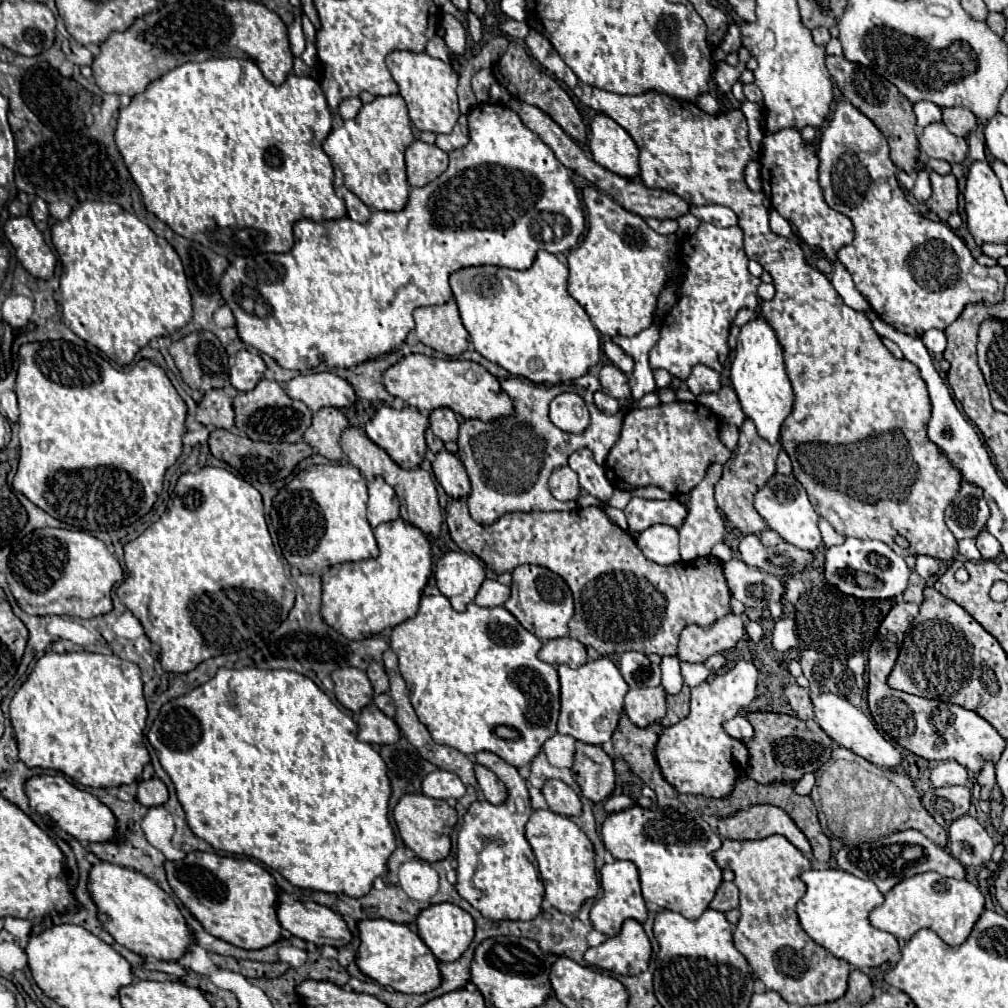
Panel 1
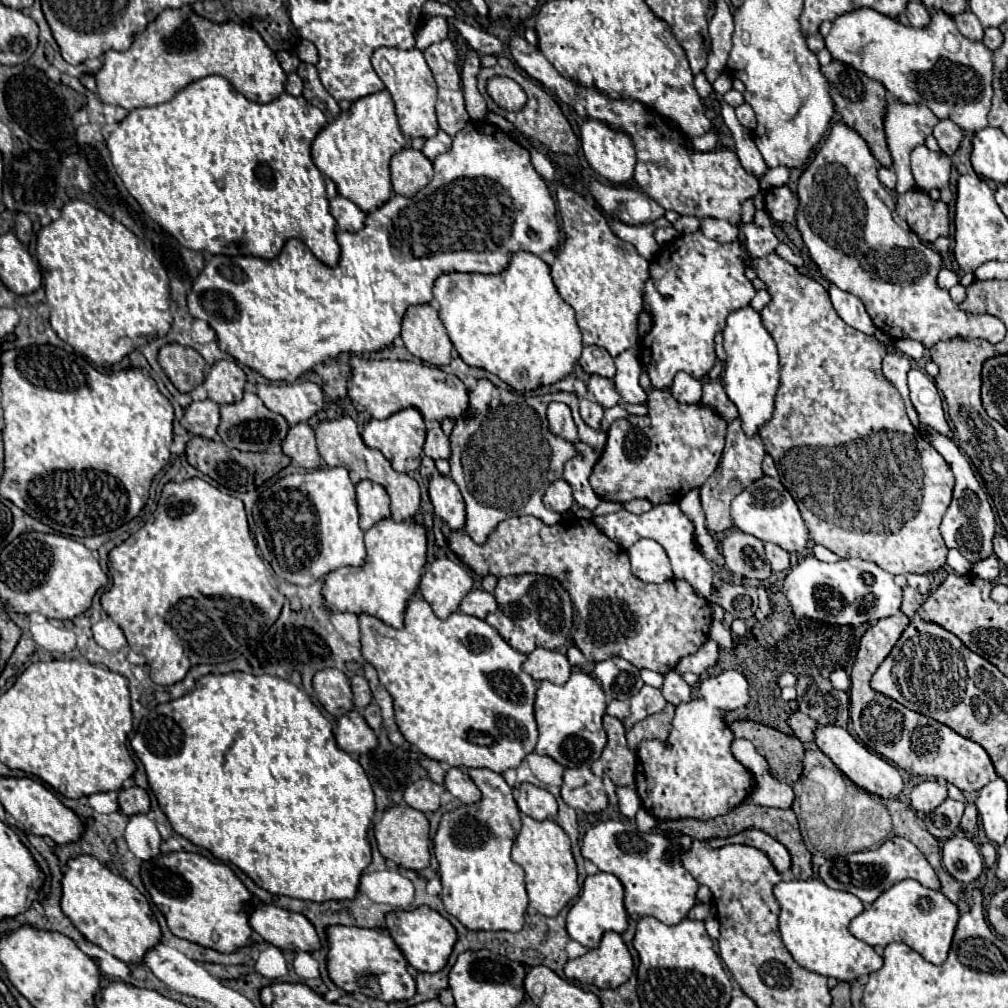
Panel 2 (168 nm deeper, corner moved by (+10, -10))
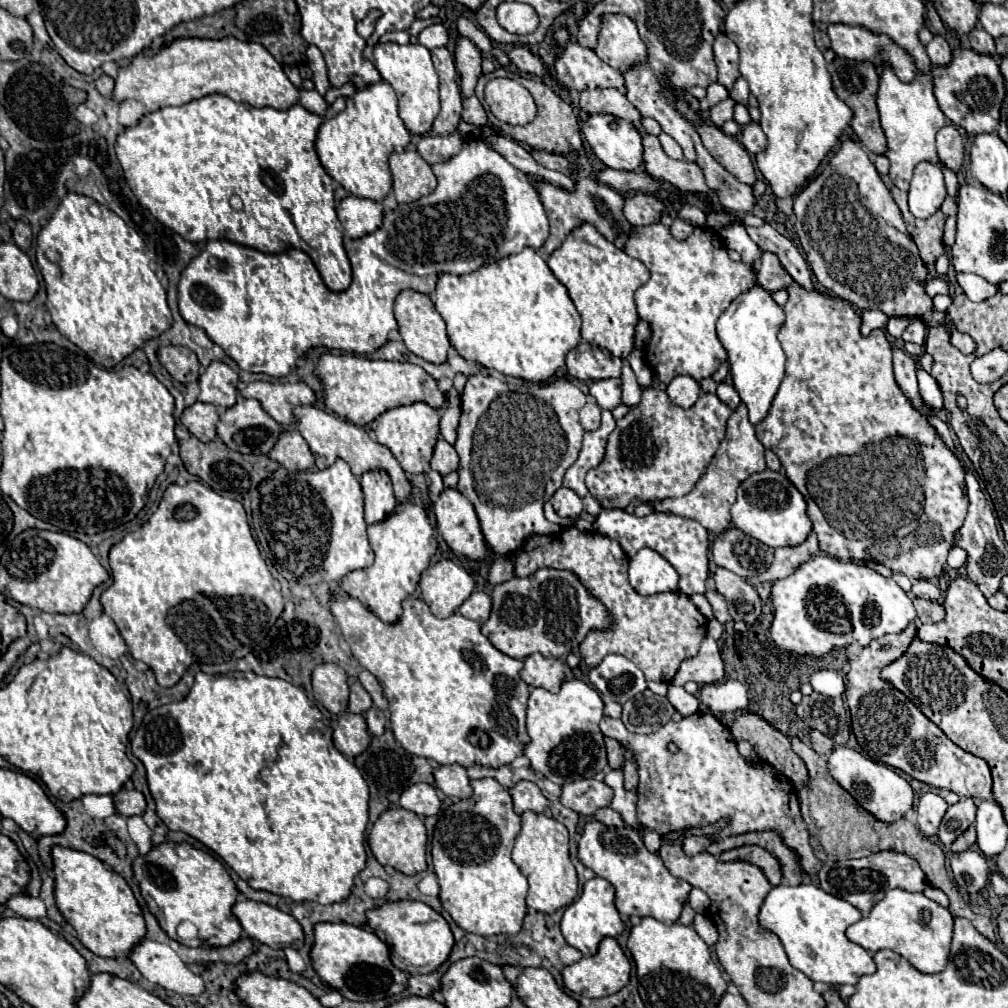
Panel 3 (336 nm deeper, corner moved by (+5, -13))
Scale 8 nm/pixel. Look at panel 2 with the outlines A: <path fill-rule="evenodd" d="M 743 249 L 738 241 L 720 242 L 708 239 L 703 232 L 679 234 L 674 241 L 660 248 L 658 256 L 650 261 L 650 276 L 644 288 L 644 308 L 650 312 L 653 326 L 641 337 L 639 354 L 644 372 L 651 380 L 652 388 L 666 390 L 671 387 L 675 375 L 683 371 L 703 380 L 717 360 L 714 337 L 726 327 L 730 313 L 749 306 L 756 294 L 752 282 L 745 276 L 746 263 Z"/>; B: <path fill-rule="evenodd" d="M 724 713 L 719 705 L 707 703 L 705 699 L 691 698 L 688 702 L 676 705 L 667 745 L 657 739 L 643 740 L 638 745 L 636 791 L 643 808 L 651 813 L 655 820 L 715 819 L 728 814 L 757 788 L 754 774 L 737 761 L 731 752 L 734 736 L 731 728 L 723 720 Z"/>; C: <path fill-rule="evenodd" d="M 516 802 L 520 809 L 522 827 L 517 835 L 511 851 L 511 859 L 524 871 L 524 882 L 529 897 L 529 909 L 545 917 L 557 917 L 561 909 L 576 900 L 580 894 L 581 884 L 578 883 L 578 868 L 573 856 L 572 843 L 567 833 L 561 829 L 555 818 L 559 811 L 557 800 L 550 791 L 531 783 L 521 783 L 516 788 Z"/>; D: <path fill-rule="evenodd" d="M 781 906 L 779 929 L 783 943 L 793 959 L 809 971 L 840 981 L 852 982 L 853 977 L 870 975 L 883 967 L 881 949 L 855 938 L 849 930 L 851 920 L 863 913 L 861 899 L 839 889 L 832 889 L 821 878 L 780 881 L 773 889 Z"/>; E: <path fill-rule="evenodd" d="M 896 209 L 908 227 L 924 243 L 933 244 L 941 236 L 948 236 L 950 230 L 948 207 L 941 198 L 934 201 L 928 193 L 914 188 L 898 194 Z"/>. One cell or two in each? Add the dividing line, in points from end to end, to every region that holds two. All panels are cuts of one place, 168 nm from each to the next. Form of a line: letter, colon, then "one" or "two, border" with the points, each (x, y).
A: one
B: one
C: two, border (521, 813), (528, 814), (537, 820), (544, 820), (546, 818), (554, 820)
D: one
E: one

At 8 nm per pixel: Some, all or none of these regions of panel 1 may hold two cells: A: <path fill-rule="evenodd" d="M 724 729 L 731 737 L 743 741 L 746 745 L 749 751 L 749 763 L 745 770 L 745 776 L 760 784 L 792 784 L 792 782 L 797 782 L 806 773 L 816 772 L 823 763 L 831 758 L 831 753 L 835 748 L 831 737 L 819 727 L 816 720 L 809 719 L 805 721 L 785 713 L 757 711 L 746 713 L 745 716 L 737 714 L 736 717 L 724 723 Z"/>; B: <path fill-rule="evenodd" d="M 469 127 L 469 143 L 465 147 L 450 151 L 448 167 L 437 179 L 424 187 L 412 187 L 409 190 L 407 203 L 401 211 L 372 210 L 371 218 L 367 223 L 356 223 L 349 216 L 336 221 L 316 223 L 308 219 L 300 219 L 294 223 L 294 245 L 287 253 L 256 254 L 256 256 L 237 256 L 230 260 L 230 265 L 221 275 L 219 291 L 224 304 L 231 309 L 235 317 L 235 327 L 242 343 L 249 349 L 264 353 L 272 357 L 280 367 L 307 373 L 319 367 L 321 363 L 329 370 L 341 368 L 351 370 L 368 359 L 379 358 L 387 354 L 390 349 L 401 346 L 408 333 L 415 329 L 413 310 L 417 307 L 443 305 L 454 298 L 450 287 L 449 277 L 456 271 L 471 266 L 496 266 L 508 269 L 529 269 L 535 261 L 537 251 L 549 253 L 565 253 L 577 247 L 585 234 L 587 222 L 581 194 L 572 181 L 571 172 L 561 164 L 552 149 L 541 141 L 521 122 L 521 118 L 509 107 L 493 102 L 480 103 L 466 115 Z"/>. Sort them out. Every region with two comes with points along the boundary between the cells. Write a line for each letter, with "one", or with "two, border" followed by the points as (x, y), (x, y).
A: two, border (744, 716), (753, 729), (753, 736), (744, 742)
B: one

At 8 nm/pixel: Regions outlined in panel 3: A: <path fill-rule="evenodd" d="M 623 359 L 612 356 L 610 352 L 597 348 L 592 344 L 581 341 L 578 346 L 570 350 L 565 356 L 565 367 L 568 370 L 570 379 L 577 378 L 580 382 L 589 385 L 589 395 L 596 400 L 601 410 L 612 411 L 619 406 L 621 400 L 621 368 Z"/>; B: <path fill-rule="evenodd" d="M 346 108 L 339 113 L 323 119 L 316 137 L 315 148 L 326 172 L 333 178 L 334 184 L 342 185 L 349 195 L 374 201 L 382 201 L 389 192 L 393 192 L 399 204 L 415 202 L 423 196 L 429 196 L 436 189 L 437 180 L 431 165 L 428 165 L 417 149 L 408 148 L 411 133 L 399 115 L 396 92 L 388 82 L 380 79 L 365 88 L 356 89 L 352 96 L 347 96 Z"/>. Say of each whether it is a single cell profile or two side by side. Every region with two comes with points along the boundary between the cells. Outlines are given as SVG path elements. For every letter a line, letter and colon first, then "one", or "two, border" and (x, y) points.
A: two, border (620, 379), (617, 377), (607, 377), (595, 379), (588, 384)
B: two, border (407, 148), (401, 151), (394, 151), (388, 158), (388, 167), (392, 179), (391, 191)

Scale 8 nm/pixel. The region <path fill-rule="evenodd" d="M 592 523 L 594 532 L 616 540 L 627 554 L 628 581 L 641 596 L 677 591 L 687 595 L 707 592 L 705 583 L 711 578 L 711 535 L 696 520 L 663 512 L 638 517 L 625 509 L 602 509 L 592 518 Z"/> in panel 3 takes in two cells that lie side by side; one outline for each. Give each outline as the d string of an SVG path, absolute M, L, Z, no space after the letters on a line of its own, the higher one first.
M602 509L592 518L593 531L608 536L620 544L628 557L634 556L642 548L650 548L668 560L679 575L679 591L682 594L705 594L705 583L711 578L710 540L708 530L691 518L674 516L663 512L651 512L648 516L638 517L625 509Z
M650 548L629 557L628 581L641 596L679 591L679 575L674 566Z

